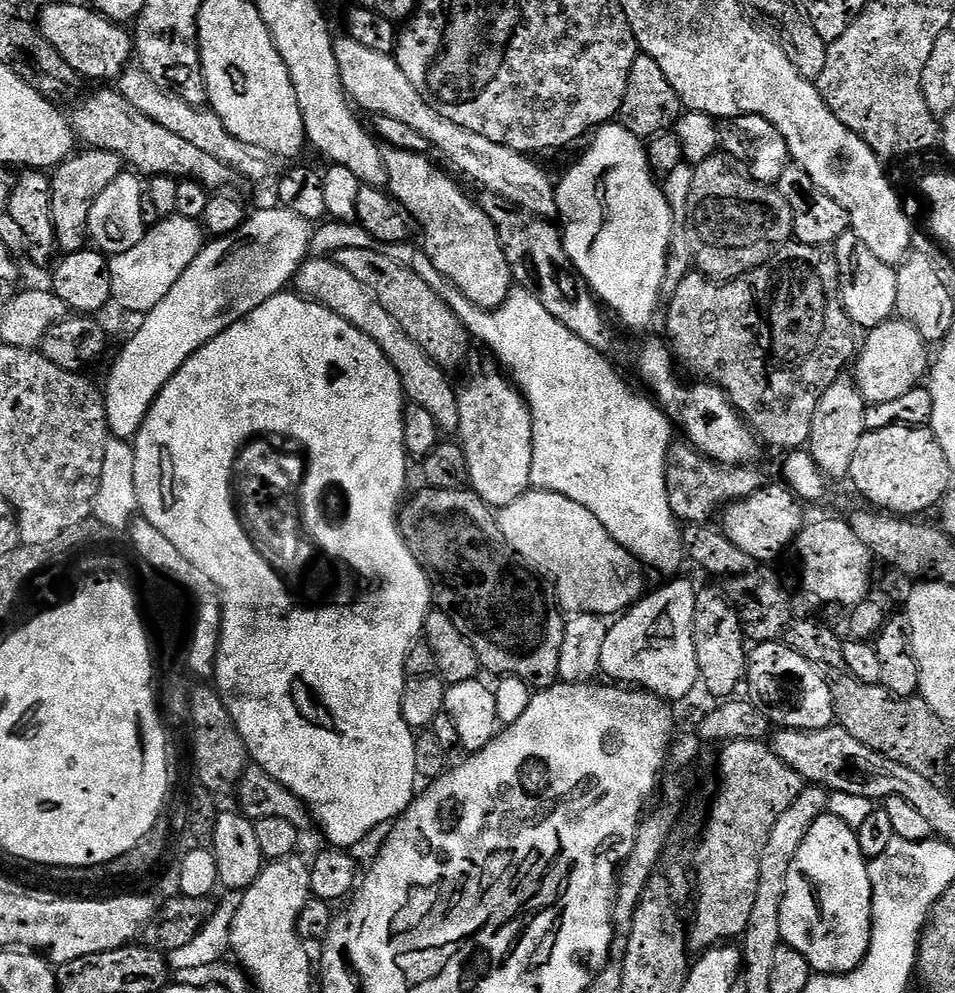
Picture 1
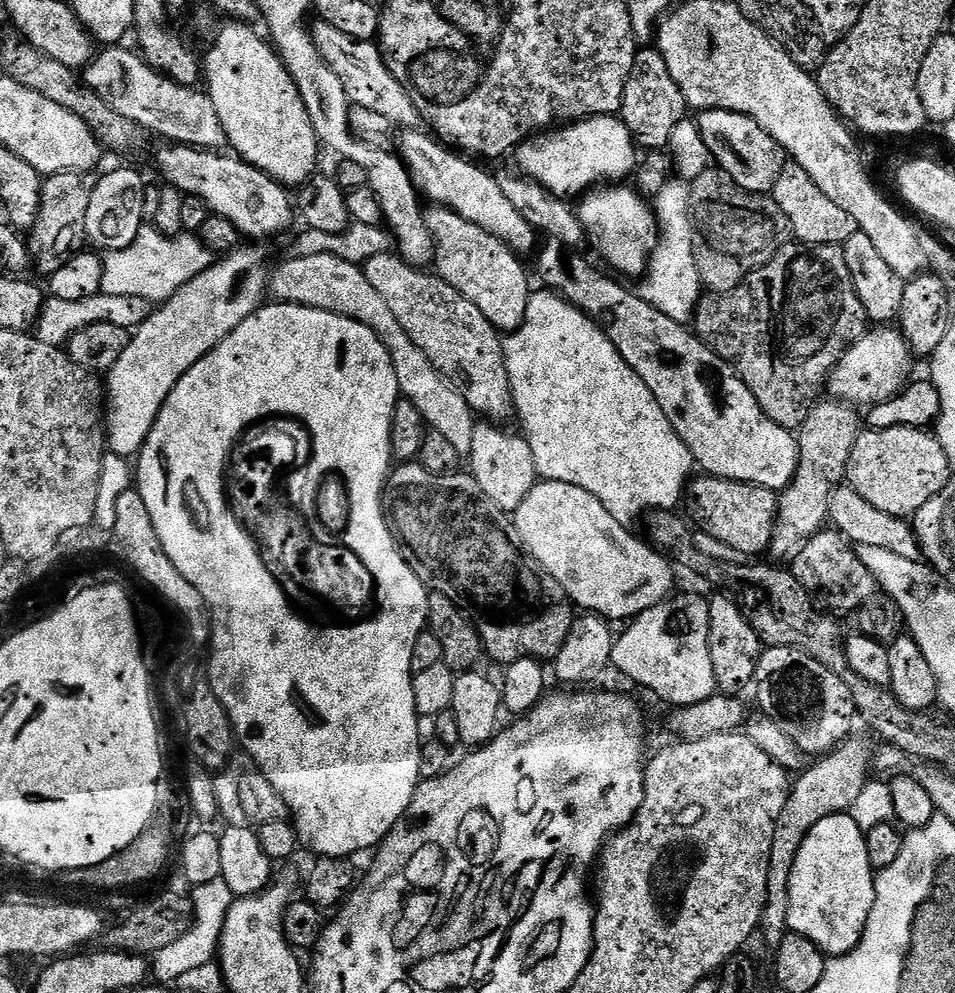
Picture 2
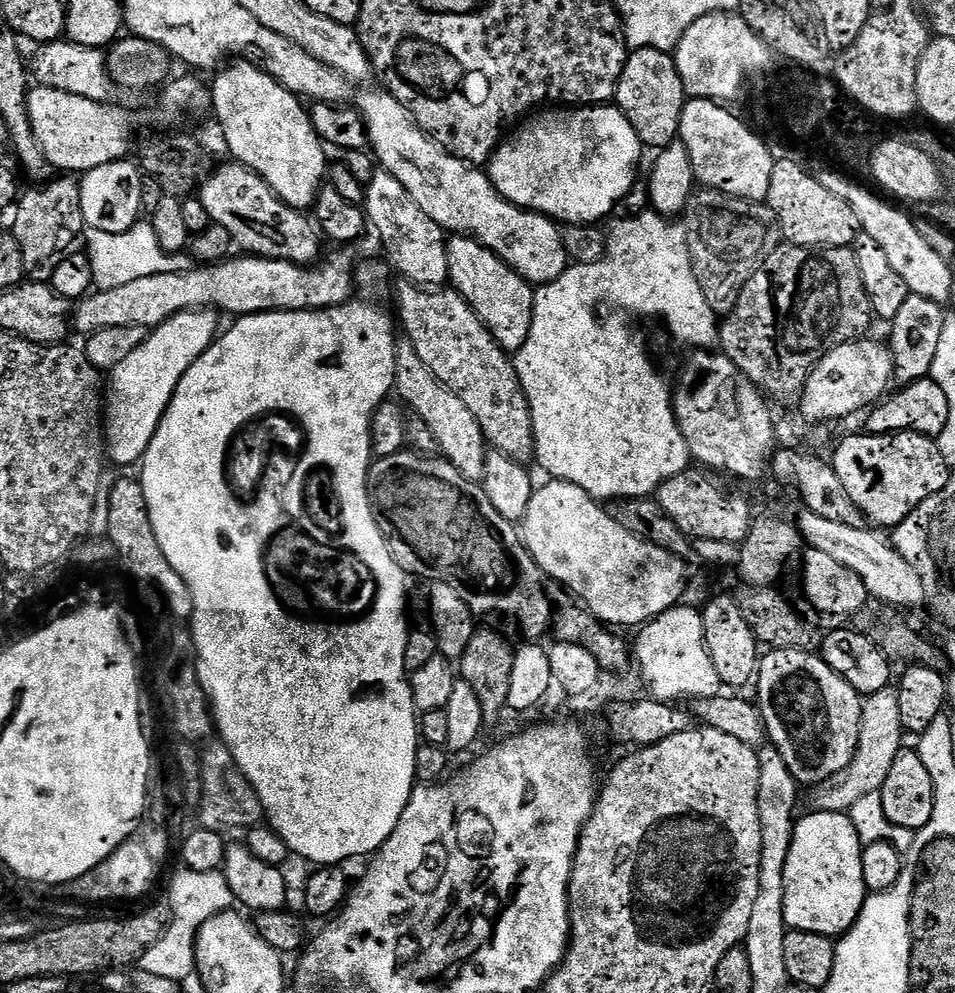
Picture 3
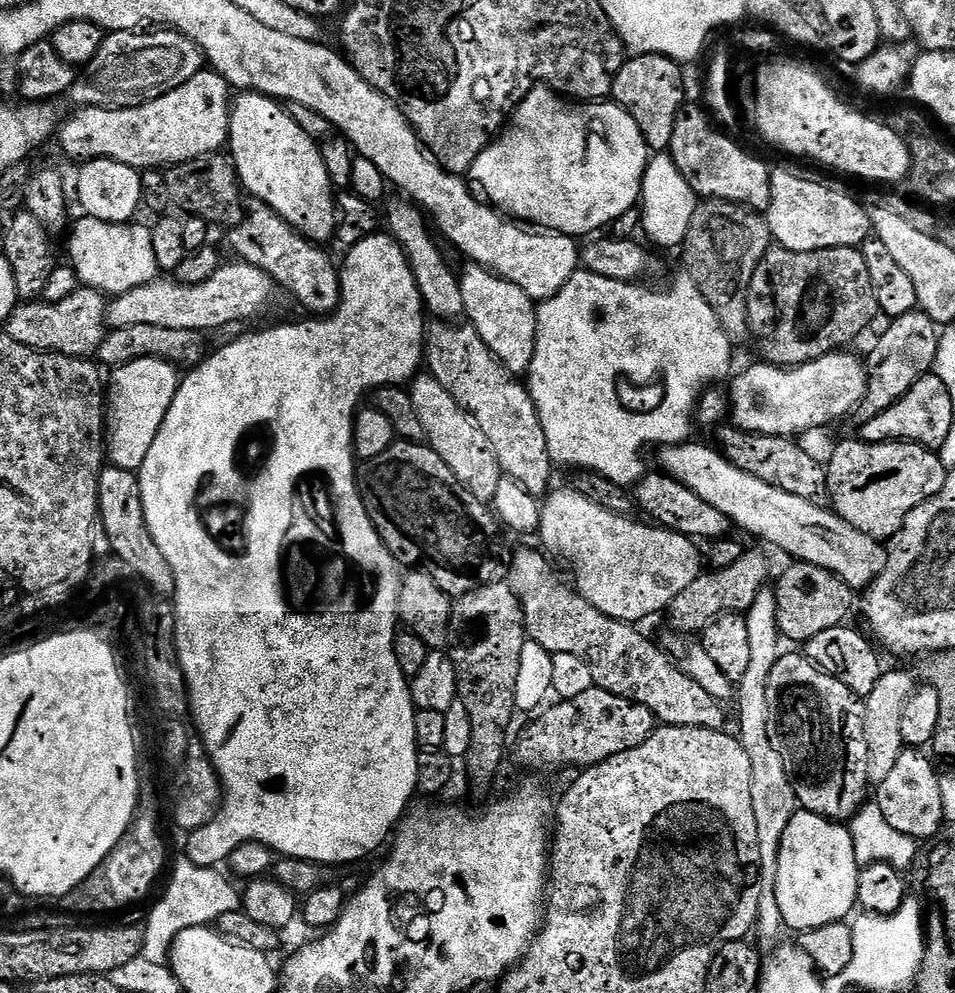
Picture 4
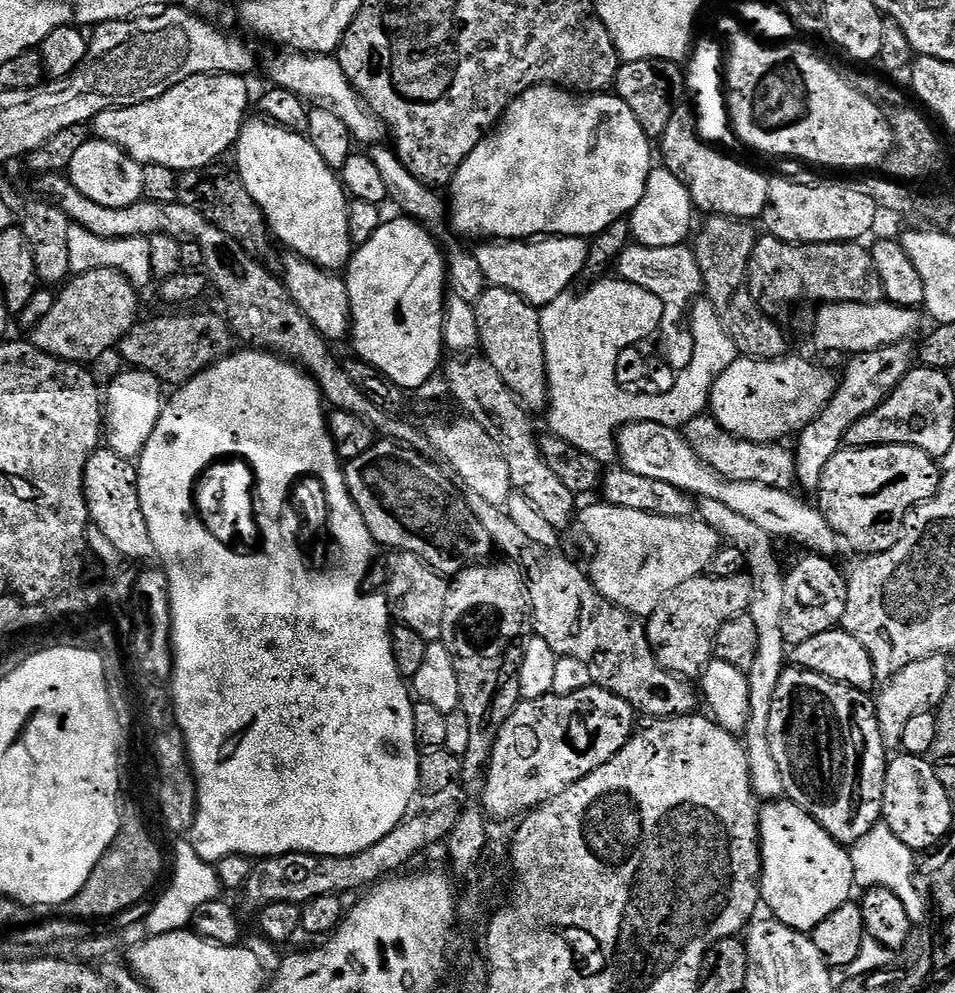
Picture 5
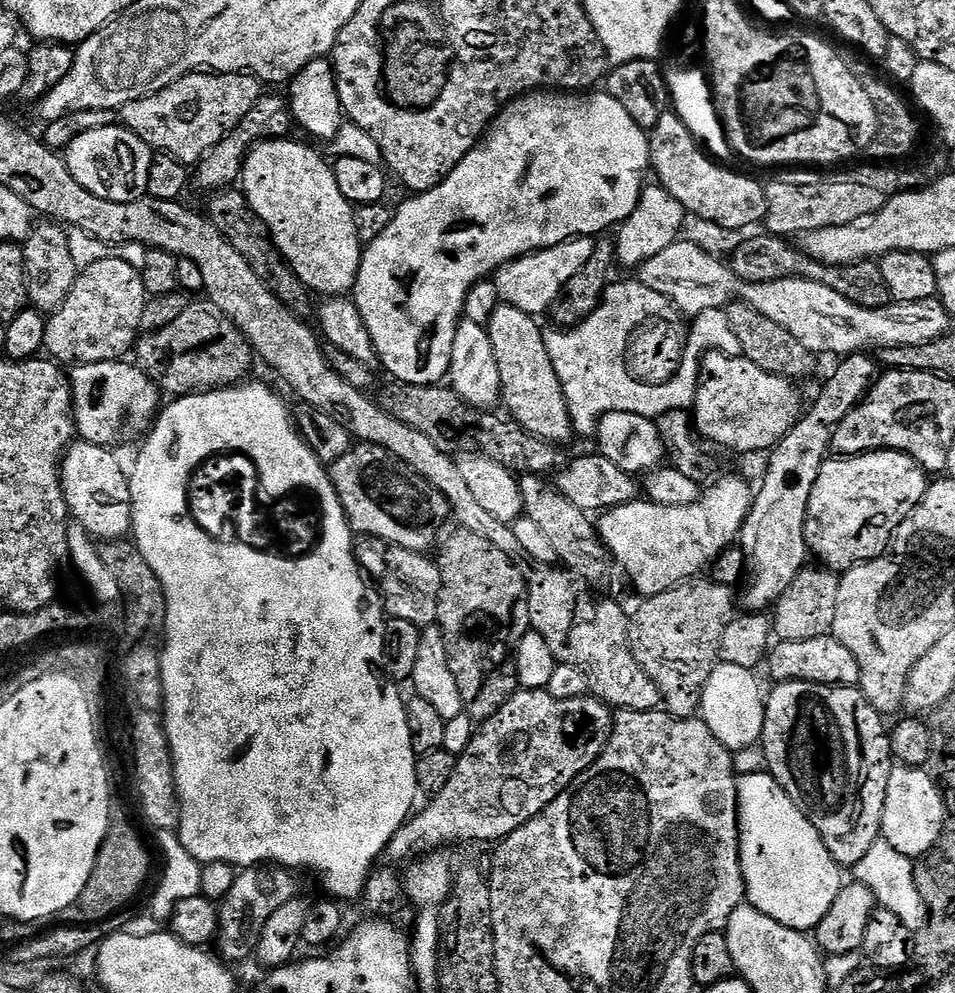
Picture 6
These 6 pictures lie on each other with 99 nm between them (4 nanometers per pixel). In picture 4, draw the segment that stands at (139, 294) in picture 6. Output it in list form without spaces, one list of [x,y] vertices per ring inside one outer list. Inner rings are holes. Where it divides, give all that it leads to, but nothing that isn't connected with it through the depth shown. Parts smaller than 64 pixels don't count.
[[[77,288],[70,298],[62,302],[21,302],[10,314],[6,325],[6,334],[22,346],[30,346],[39,352],[57,352],[63,356],[91,357],[99,353],[100,343],[106,335],[109,301],[105,293],[85,288]]]

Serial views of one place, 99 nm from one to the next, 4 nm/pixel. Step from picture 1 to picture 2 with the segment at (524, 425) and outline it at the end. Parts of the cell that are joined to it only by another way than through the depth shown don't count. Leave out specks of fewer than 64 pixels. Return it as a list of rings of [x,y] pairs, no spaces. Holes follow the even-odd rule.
[[[492,422],[477,423],[474,430],[474,442],[470,442],[470,450],[466,460],[472,463],[470,474],[478,482],[482,494],[501,513],[514,514],[518,506],[530,494],[530,490],[538,483],[534,454],[530,454],[530,446],[525,442],[523,435],[507,432],[507,427],[497,426]]]

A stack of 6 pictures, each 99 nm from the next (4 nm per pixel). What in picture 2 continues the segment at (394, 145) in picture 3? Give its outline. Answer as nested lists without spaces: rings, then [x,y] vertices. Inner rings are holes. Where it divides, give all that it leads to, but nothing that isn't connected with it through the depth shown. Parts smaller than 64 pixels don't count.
[[[408,130],[399,137],[398,155],[412,176],[412,184],[425,201],[441,208],[454,210],[466,222],[482,226],[486,234],[494,234],[507,247],[517,254],[535,253],[538,248],[535,228],[514,210],[506,194],[502,194],[499,181],[479,168],[479,163],[457,154],[453,149],[443,145],[431,135],[426,136],[422,130]]]

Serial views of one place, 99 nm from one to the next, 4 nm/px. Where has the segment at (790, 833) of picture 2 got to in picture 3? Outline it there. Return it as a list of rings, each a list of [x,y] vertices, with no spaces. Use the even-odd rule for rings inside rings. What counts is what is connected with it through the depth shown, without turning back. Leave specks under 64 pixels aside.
[[[895,691],[878,692],[875,696],[865,699],[863,705],[864,722],[860,726],[860,741],[856,756],[839,782],[817,787],[813,791],[816,793],[812,796],[811,807],[815,811],[851,813],[854,802],[858,802],[858,798],[880,791],[886,782],[886,774],[890,774],[890,766],[894,766],[894,758],[902,750],[902,744],[900,744],[902,729],[898,714],[898,698]]]

